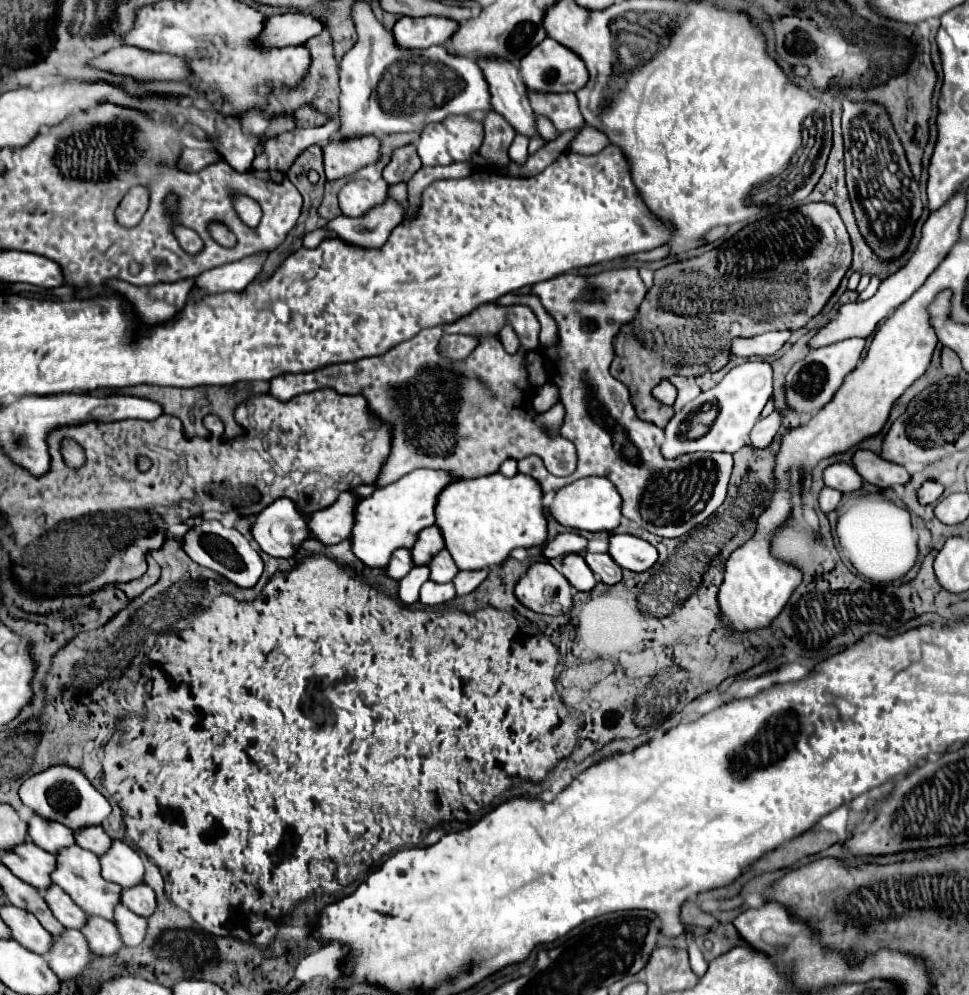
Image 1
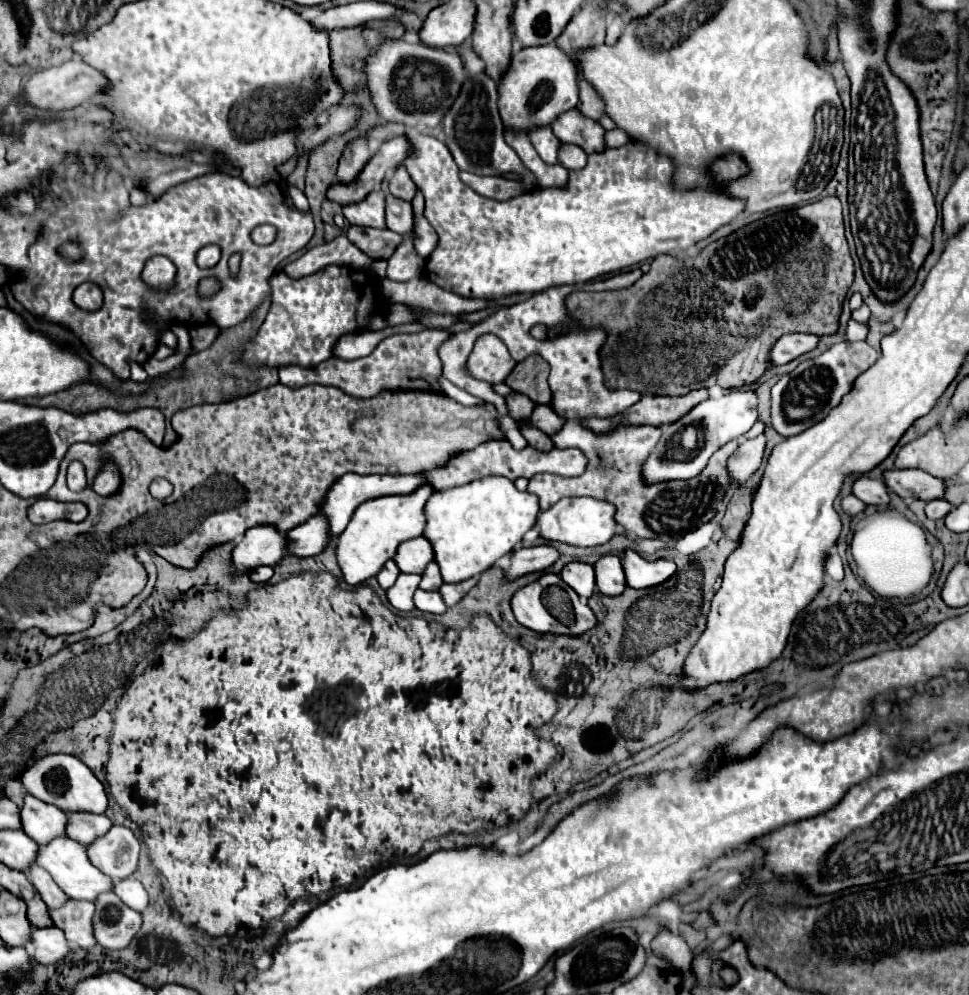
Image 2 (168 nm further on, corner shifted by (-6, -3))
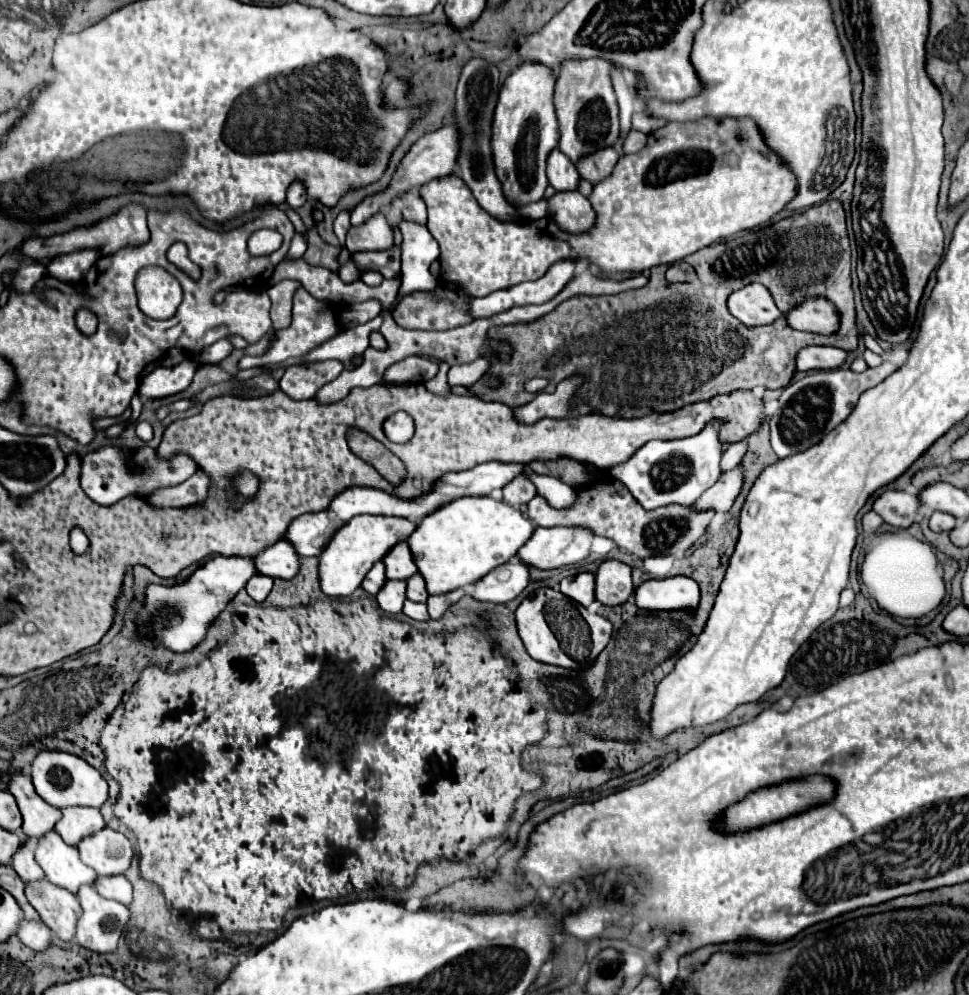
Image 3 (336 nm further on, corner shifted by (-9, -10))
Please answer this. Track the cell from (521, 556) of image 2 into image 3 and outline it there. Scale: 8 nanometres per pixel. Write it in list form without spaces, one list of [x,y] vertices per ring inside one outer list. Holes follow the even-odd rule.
[[[504,563],[480,579],[470,595],[488,603],[508,603],[516,599],[530,583],[530,569],[524,563]]]

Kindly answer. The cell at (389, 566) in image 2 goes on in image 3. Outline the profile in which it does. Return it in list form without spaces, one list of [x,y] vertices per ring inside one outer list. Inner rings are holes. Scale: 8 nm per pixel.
[[[380,561],[380,563],[374,563],[374,567],[372,567],[372,571],[366,575],[362,587],[364,587],[370,595],[376,595],[376,593],[384,587],[384,583],[386,583],[386,571],[384,571],[384,563]]]

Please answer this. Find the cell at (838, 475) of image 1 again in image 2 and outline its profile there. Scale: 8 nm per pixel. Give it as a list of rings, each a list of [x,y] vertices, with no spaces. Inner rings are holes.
[[[861,476],[855,484],[853,484],[853,494],[863,500],[869,506],[887,506],[889,504],[889,494],[887,494],[887,486],[881,480],[871,480],[867,476]]]

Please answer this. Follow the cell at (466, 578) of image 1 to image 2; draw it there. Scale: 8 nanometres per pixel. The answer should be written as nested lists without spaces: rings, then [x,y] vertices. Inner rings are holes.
[[[469,578],[469,580],[459,582],[459,584],[443,584],[439,590],[441,590],[441,596],[445,600],[445,606],[455,606],[475,584],[477,584],[477,578]]]

